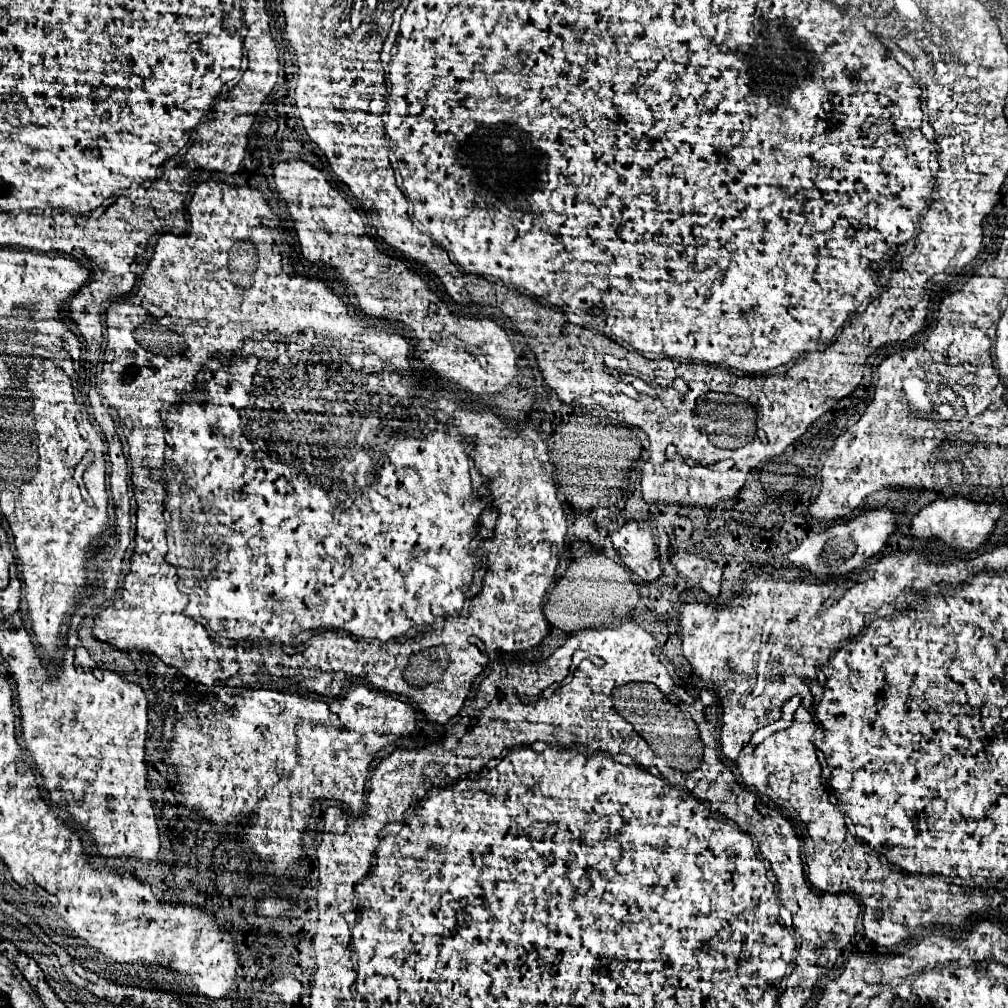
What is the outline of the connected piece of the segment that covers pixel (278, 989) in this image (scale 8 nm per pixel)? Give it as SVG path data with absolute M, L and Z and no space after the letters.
M280 976L276 982L272 982L272 992L282 998L286 1004L296 1004L302 996L302 984L292 976Z

